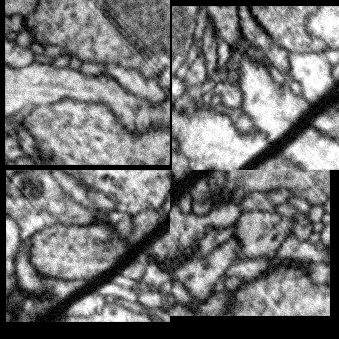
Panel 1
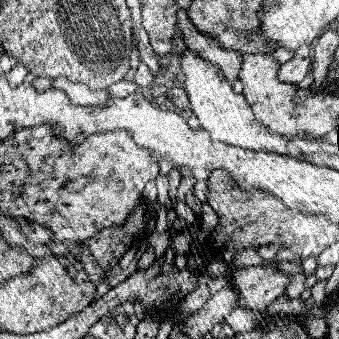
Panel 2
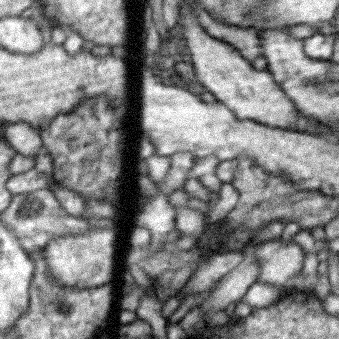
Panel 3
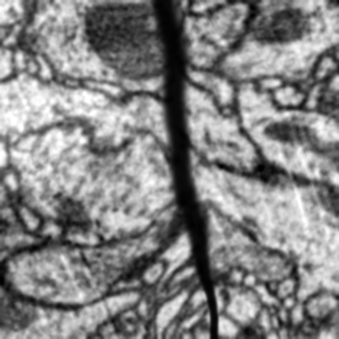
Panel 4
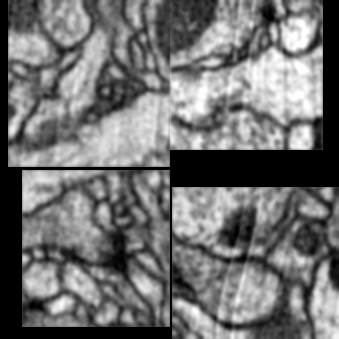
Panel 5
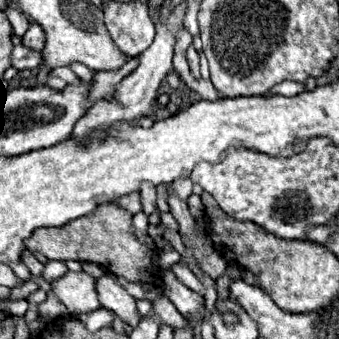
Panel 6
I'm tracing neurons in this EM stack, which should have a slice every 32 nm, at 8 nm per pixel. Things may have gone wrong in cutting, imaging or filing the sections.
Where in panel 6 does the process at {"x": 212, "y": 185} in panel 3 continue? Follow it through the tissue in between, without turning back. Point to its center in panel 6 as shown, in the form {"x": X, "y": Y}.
{"x": 146, "y": 192}

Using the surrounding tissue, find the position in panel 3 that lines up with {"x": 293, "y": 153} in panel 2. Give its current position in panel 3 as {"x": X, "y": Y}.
{"x": 322, "y": 134}

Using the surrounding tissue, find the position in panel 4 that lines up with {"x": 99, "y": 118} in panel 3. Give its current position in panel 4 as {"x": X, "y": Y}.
{"x": 75, "y": 137}

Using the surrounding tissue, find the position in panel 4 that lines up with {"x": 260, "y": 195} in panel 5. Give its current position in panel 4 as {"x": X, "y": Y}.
{"x": 54, "y": 180}

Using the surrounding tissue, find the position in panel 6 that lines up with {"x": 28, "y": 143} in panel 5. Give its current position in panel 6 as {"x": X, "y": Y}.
{"x": 77, "y": 145}

